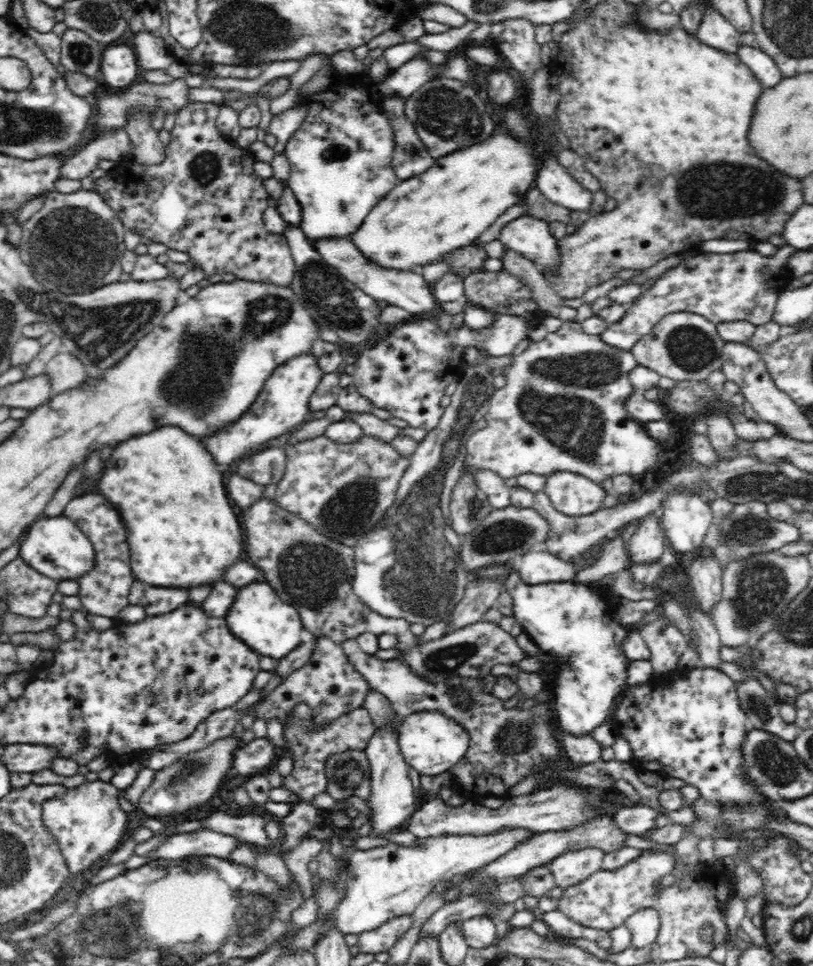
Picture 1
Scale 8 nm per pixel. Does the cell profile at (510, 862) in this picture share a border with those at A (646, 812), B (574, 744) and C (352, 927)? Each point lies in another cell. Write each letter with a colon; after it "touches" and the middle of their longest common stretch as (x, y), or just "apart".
A: touches (618, 826)
B: apart
C: touches (504, 853)

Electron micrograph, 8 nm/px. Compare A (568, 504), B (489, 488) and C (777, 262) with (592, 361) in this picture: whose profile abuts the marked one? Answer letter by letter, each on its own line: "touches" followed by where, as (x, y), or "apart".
A: touches (575, 473)
B: touches (486, 469)
C: touches (610, 345)

